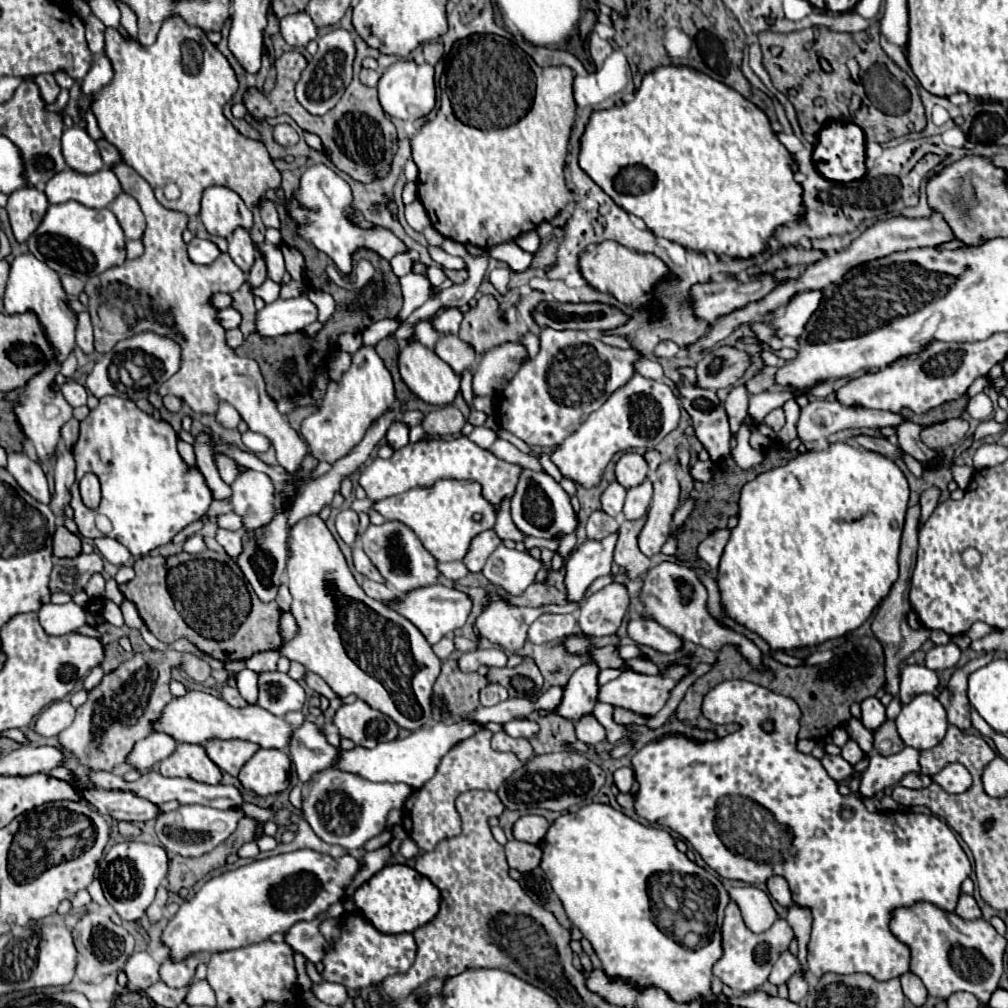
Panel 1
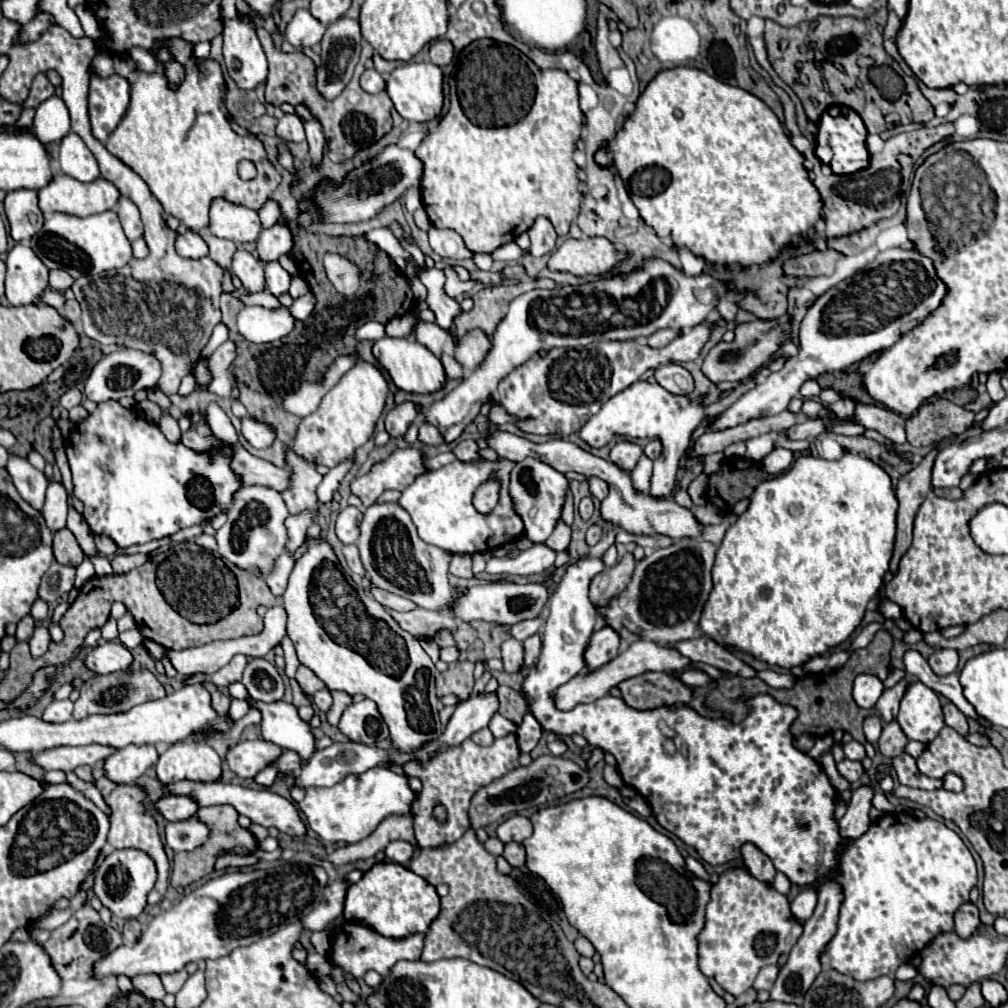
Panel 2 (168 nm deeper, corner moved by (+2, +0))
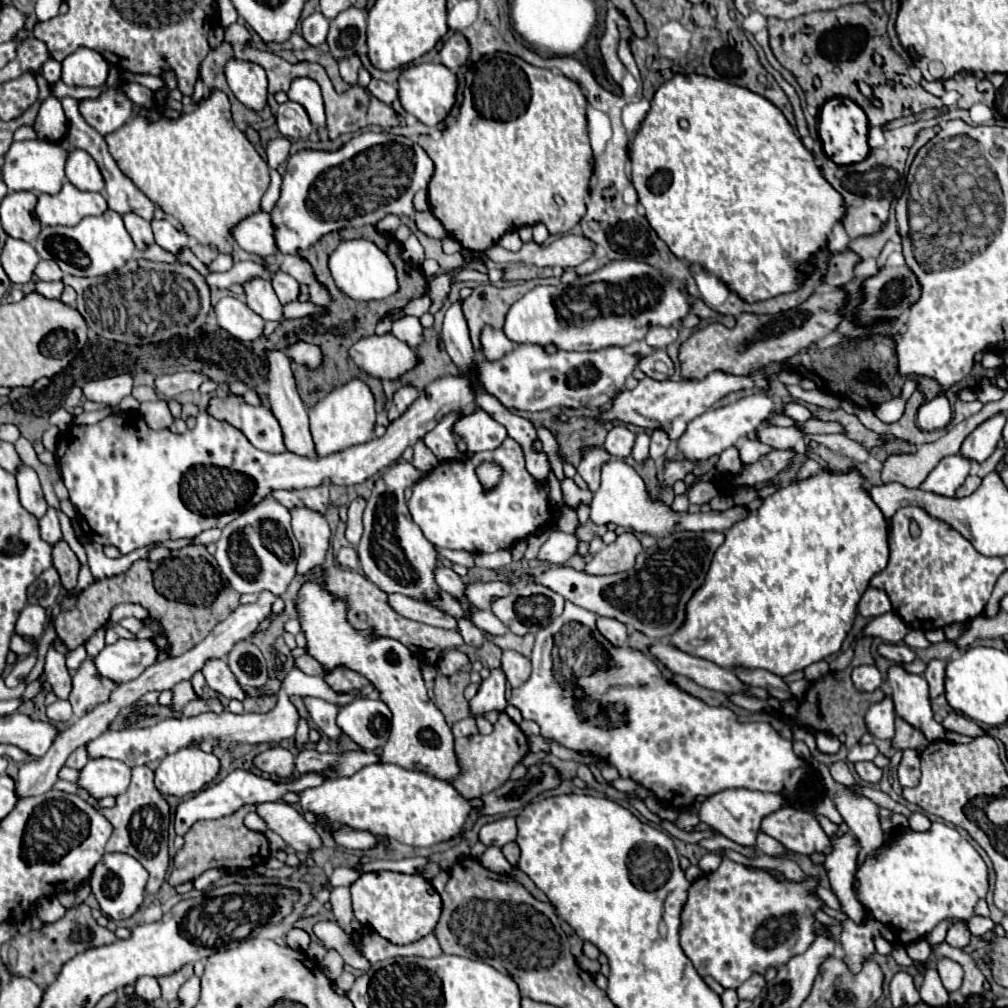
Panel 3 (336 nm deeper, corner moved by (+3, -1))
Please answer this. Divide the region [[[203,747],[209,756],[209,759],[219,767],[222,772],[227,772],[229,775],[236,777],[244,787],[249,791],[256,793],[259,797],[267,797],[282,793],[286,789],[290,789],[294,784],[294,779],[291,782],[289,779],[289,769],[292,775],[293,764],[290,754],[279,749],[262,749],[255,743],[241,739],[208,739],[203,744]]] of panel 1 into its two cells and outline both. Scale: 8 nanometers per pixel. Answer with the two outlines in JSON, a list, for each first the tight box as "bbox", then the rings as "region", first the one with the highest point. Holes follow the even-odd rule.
[{"bbox":[203,738,260,777],"region":[[[217,738],[208,739],[203,747],[209,759],[219,767],[219,770],[225,771],[233,777],[238,777],[243,765],[260,749],[259,746],[250,741]]]},{"bbox":[236,749,294,797],"region":[[[258,749],[253,757],[240,769],[236,777],[249,791],[259,797],[282,793],[294,784],[289,779],[293,764],[290,754],[279,749]]]}]

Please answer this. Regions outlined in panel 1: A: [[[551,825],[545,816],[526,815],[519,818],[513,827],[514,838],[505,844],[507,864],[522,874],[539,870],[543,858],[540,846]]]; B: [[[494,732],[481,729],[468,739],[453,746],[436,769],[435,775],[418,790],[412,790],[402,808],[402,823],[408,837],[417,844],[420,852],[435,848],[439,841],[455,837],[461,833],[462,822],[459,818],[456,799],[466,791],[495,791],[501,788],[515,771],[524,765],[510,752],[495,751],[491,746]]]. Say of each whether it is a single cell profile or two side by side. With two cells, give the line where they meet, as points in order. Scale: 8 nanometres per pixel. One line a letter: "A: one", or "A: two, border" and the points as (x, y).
A: two, border (513, 838), (526, 842), (539, 846)
B: one

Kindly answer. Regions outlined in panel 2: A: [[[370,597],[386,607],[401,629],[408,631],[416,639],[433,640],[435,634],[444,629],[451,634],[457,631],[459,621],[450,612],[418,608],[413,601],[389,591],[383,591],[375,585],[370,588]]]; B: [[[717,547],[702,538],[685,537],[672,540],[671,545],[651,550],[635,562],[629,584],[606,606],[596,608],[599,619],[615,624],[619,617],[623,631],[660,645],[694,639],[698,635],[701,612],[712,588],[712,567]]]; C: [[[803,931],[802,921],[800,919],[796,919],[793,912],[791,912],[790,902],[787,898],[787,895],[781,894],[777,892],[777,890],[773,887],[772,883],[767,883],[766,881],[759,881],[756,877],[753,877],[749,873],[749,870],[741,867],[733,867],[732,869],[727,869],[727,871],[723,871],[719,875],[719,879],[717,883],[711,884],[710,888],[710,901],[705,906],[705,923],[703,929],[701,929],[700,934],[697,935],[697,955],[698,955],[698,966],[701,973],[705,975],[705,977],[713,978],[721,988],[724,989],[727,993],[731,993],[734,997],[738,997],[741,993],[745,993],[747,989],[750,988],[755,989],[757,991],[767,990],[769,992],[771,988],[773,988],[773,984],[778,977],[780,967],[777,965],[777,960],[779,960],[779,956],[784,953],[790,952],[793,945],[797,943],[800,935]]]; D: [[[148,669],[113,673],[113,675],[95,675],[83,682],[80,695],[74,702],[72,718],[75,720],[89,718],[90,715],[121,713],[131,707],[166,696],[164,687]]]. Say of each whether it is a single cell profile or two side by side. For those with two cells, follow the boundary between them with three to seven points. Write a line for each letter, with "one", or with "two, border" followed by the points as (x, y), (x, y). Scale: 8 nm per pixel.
A: two, border (417, 608), (407, 611), (388, 610)
B: one
C: two, border (776, 964), (763, 966), (754, 978), (752, 987)
D: one

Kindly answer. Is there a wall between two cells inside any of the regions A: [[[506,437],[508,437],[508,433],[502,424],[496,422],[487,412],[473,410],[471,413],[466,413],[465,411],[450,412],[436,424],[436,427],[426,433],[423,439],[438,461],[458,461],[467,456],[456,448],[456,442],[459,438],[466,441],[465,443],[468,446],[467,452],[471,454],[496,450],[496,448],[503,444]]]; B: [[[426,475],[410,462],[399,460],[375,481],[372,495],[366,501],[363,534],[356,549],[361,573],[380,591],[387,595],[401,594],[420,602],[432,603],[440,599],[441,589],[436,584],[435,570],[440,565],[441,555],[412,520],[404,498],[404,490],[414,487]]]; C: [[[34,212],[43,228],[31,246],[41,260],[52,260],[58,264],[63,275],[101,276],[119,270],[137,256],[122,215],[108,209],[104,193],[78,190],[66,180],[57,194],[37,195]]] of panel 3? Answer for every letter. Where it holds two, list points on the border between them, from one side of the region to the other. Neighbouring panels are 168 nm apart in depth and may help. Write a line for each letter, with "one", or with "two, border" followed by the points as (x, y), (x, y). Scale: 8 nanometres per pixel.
A: two, border (466, 413), (453, 426), (453, 431), (459, 437)
B: one
C: two, border (107, 209), (98, 215), (85, 216), (74, 225), (57, 224), (45, 225), (43, 227)

